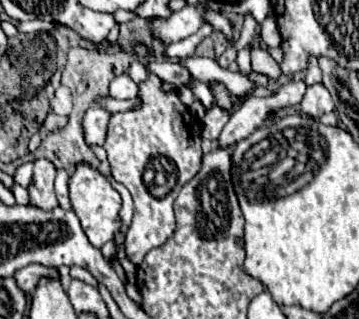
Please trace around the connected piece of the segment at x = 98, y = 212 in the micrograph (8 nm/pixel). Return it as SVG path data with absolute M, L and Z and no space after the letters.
M79 163L75 167L75 173L69 177L69 197L71 197L71 207L77 213L91 245L101 247L105 241L111 241L113 235L119 231L117 213L121 209L121 195L111 187L111 183L89 163Z

